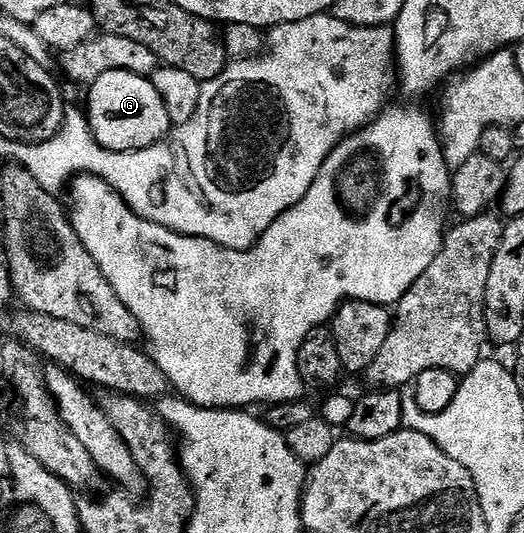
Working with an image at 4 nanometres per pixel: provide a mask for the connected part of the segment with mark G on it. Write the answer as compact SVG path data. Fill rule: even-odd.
M116 70L115 72L103 72L99 80L95 80L88 87L89 90L89 110L87 106L87 117L89 129L101 150L109 150L112 154L133 154L137 150L145 150L148 146L154 146L156 142L166 141L168 132L171 130L167 104L163 96L155 88L152 77L126 70Z

